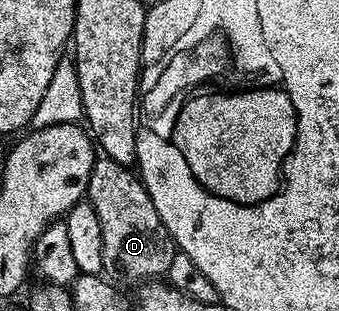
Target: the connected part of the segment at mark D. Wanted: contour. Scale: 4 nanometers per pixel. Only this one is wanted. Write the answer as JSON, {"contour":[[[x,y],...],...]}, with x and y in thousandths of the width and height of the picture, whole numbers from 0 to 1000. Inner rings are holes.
{"contour":[[[301,502],[277,524],[254,621],[271,669],[283,669],[283,695],[295,704],[295,762],[307,768],[301,881],[348,913],[363,913],[360,907],[416,913],[487,887],[507,849],[519,794],[484,707],[472,707],[472,682],[460,682],[460,656],[448,656],[442,624],[416,569],[386,537],[357,534],[342,527],[342,514]]]}

